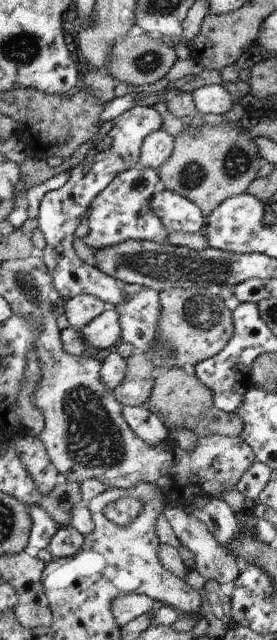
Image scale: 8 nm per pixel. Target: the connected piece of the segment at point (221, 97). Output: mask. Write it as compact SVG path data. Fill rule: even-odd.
M223 84L205 85L196 88L191 98L196 110L202 115L206 114L230 114L230 112L239 108L239 105L234 103L233 96Z

